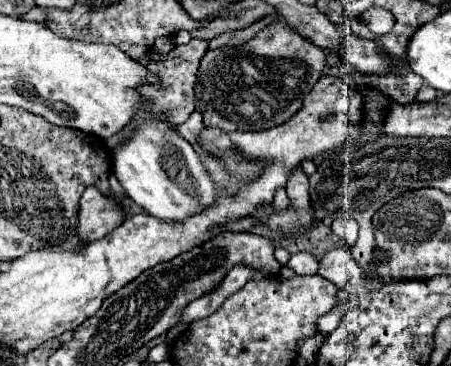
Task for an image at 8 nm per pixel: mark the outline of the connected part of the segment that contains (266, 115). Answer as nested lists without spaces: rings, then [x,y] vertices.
[[[278,16],[274,22],[264,26],[246,44],[236,46],[236,48],[208,50],[204,54],[204,58],[200,60],[198,80],[194,86],[196,108],[202,112],[206,128],[220,128],[226,132],[266,130],[266,128],[286,122],[300,110],[304,96],[314,88],[314,84],[322,76],[324,66],[326,66],[324,50],[320,50],[308,38],[300,36],[300,32],[294,26],[290,26],[282,16]]]

